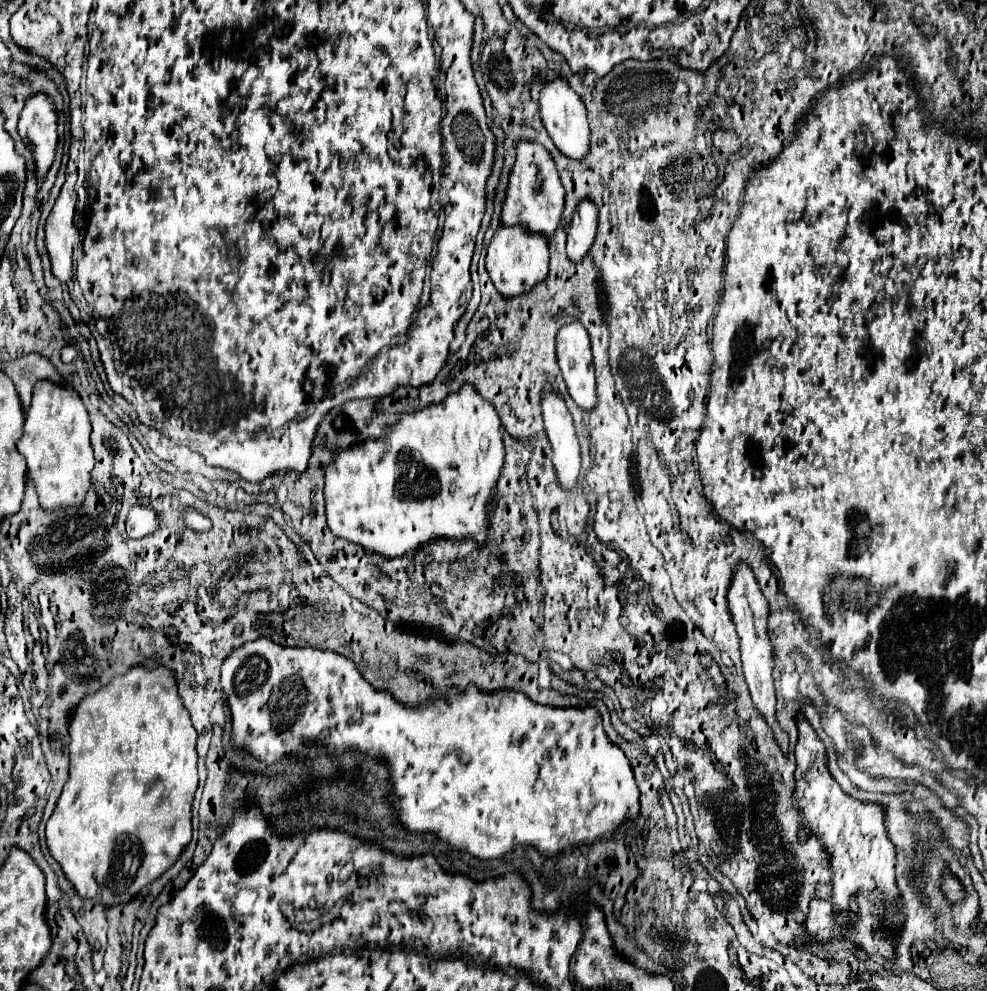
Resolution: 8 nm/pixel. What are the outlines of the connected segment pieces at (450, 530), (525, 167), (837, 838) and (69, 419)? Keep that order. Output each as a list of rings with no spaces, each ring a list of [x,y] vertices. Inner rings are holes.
[[[462,384],[458,392],[448,394],[442,402],[424,406],[420,410],[412,412],[400,412],[398,422],[388,428],[388,432],[378,438],[378,440],[364,440],[360,444],[352,444],[346,450],[336,452],[332,462],[324,468],[324,498],[326,498],[326,516],[328,516],[328,526],[334,536],[350,540],[354,544],[360,544],[366,548],[366,552],[378,552],[386,558],[398,558],[406,554],[408,550],[418,548],[420,544],[432,540],[432,538],[466,538],[472,536],[478,540],[478,544],[484,544],[486,540],[486,528],[488,528],[488,514],[490,514],[490,500],[494,498],[494,484],[498,480],[500,468],[504,460],[504,448],[502,448],[502,432],[500,432],[500,418],[494,410],[494,406],[484,400],[478,390],[472,384]]]
[[[518,140],[514,150],[516,150],[516,162],[508,176],[506,196],[502,202],[504,204],[502,222],[508,226],[522,224],[532,232],[540,232],[542,236],[552,236],[552,232],[560,224],[562,206],[564,206],[564,186],[556,172],[556,164],[552,156],[536,142]]]
[[[800,712],[796,714],[796,726],[798,742],[792,802],[800,816],[798,842],[806,844],[810,838],[822,842],[824,852],[828,854],[828,868],[832,870],[832,894],[828,898],[814,896],[810,900],[808,916],[800,926],[804,934],[820,946],[850,942],[866,956],[882,956],[884,960],[894,962],[904,922],[900,912],[900,890],[894,876],[898,850],[886,830],[886,810],[880,804],[866,804],[848,796],[828,770],[824,744]],[[850,894],[858,902],[858,912],[848,910]]]
[[[50,380],[36,382],[32,404],[26,410],[24,432],[16,442],[16,448],[26,458],[28,474],[36,484],[42,508],[54,510],[82,504],[90,488],[94,456],[90,446],[90,418],[74,388]]]

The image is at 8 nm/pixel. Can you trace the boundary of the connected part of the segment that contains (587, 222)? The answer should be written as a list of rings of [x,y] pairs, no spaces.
[[[584,198],[578,202],[576,212],[572,214],[572,222],[566,236],[566,250],[568,256],[578,262],[590,250],[598,228],[598,208],[592,200]]]

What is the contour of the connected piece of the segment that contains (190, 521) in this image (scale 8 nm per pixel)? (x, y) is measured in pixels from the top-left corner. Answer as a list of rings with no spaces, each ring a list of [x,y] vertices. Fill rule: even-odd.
[[[192,508],[180,510],[180,522],[184,528],[190,528],[194,532],[208,532],[212,526],[206,516],[202,516],[198,510],[192,510]]]

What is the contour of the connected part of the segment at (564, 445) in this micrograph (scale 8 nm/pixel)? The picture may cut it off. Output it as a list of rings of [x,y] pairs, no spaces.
[[[552,388],[542,390],[540,408],[542,408],[544,430],[554,450],[552,456],[554,456],[554,466],[558,470],[558,478],[566,488],[570,488],[574,486],[580,468],[580,448],[574,434],[572,416],[564,404],[564,398]]]

